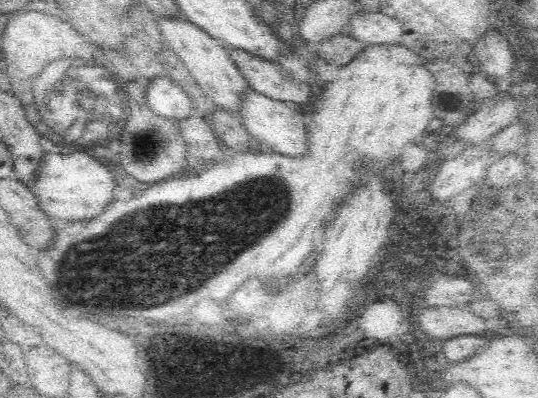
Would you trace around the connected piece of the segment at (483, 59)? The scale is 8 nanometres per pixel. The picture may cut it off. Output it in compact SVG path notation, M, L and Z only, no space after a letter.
M494 30L486 34L486 38L479 40L474 50L482 66L480 73L484 73L488 81L496 85L497 93L508 93L515 64L514 53L508 39Z

